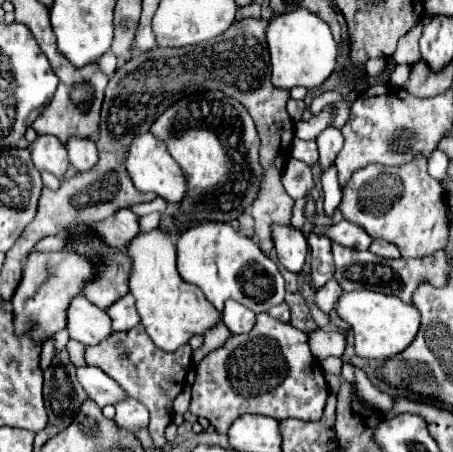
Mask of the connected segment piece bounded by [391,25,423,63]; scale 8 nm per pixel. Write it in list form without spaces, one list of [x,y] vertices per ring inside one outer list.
[[[417,25],[417,29],[411,29],[409,35],[405,35],[399,45],[397,45],[397,51],[393,53],[393,61],[397,63],[417,63],[421,59],[419,55],[419,37],[421,37],[421,27],[423,25]]]

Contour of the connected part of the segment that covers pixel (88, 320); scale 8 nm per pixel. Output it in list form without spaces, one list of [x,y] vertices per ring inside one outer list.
[[[75,297],[75,301],[71,301],[67,321],[71,339],[85,345],[97,345],[113,333],[109,315],[95,307],[87,297]]]

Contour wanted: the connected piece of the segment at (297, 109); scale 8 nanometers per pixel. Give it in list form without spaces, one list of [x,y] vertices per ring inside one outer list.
[[[289,99],[289,103],[287,103],[287,111],[289,111],[289,115],[291,115],[291,119],[293,119],[293,121],[299,121],[305,109],[307,109],[307,105],[305,105],[303,101]]]

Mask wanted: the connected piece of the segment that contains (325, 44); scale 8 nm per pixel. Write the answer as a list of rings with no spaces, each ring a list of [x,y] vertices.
[[[295,9],[291,13],[277,15],[267,27],[267,43],[271,53],[271,83],[279,89],[293,87],[319,87],[329,79],[335,69],[337,43],[333,41],[331,29],[313,13],[305,9]]]

